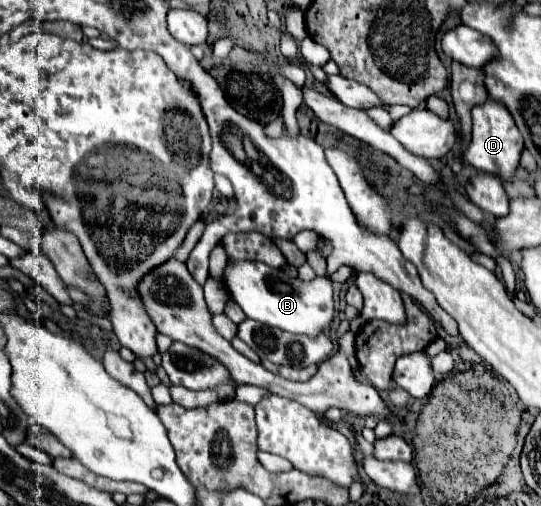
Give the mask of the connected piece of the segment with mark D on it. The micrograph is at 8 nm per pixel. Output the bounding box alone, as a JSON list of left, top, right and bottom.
[465,98,523,180]

